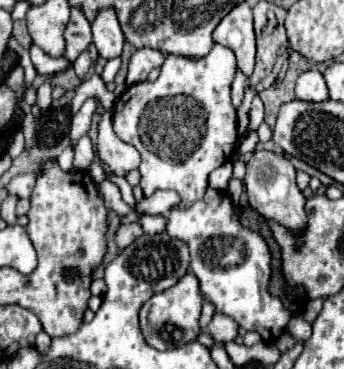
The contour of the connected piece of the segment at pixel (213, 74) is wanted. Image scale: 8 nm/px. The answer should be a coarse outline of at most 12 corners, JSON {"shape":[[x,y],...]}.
{"shape":[[234,52],[168,56],[114,102],[144,196],[204,196],[238,140]]}

